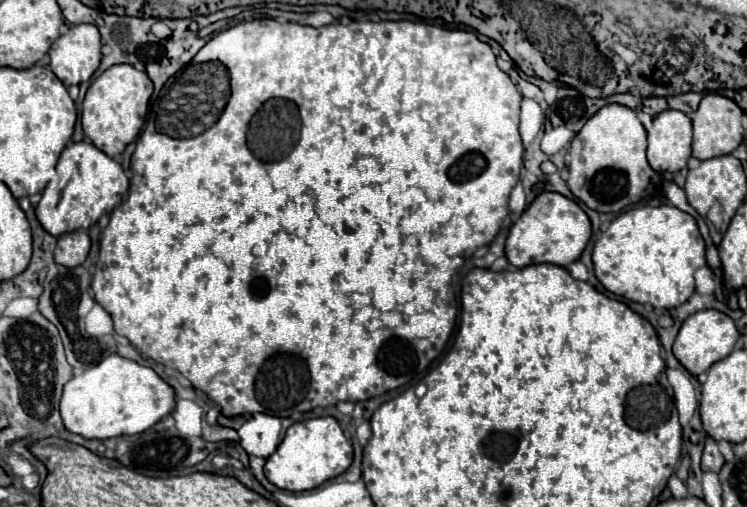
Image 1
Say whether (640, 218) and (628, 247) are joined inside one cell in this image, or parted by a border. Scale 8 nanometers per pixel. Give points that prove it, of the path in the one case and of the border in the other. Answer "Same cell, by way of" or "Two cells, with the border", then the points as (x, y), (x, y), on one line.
Same cell, by way of (635, 233)

